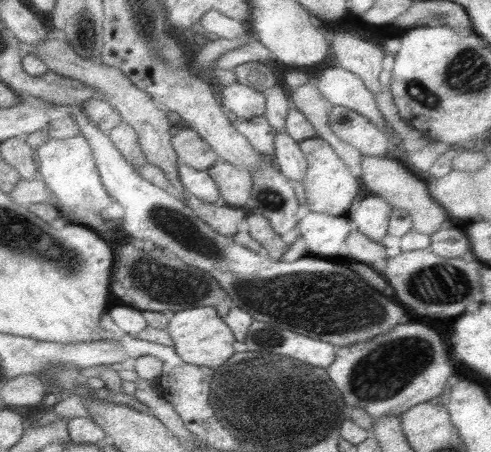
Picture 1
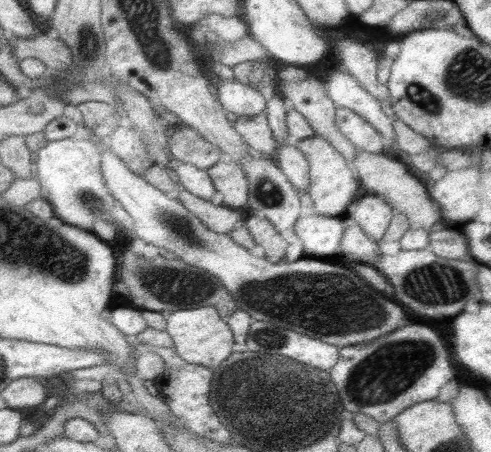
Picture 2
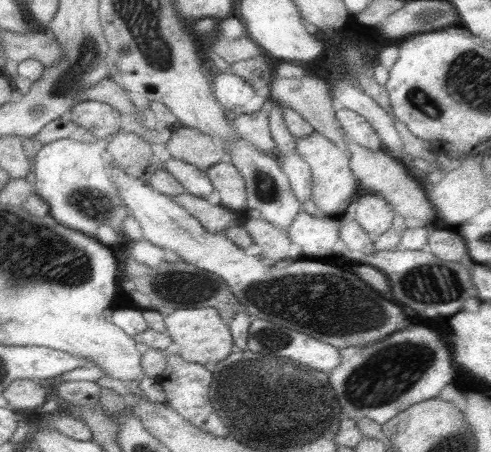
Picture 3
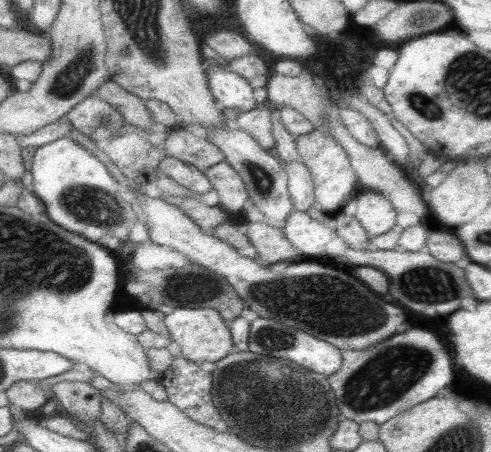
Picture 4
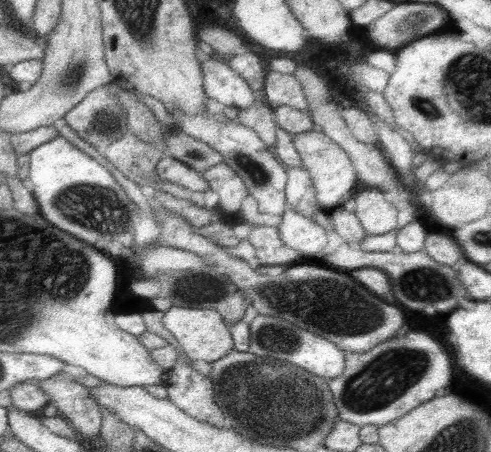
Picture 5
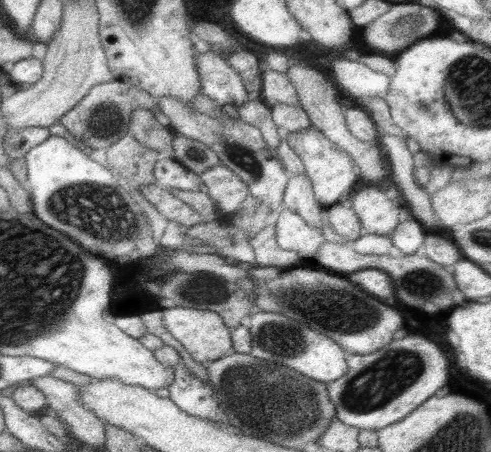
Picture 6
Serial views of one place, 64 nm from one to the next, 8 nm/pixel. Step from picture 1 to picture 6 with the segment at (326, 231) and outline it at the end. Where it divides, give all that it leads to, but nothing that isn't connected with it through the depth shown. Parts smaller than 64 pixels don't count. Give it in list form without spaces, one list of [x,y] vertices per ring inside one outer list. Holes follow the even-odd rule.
[[[283,208],[275,224],[275,240],[281,250],[305,252],[313,256],[317,246],[323,242],[323,236],[319,234],[319,228],[311,228],[299,214]]]

